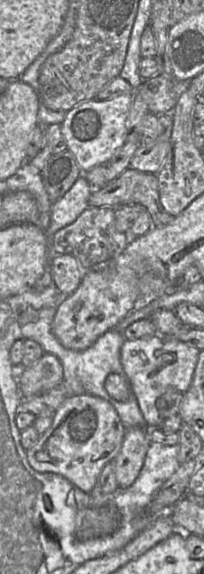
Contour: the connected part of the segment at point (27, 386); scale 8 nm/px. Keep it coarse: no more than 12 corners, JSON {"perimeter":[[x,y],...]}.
{"perimeter":[[45,353],[18,370],[22,399],[61,384],[62,364]]}

